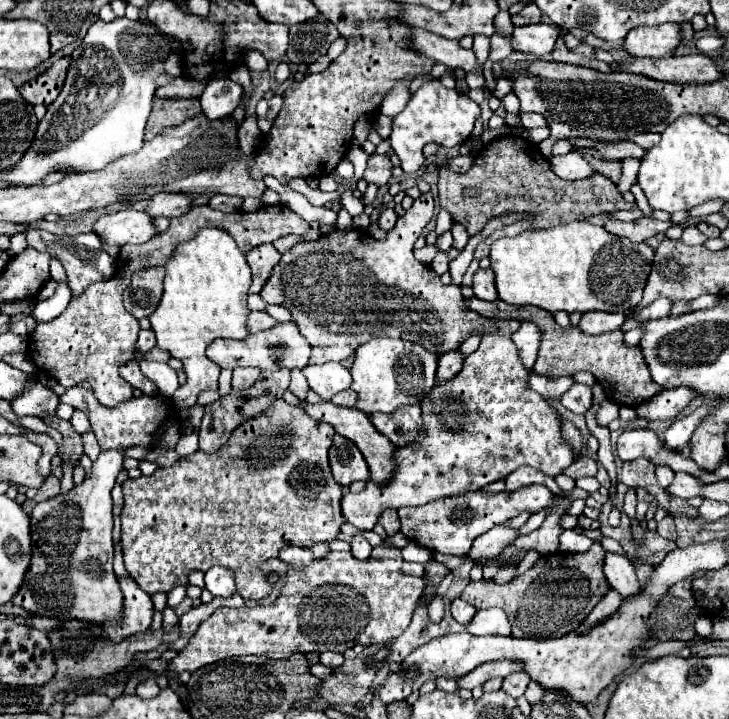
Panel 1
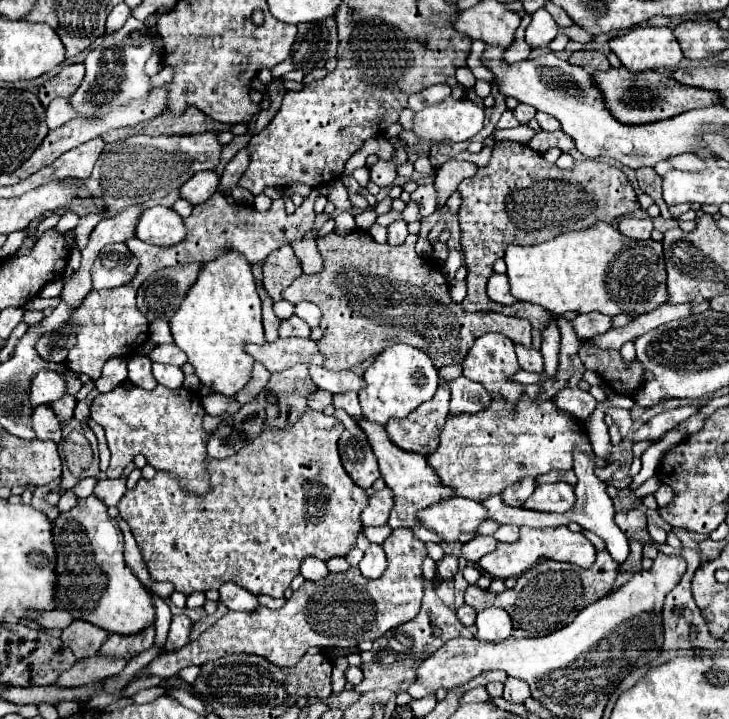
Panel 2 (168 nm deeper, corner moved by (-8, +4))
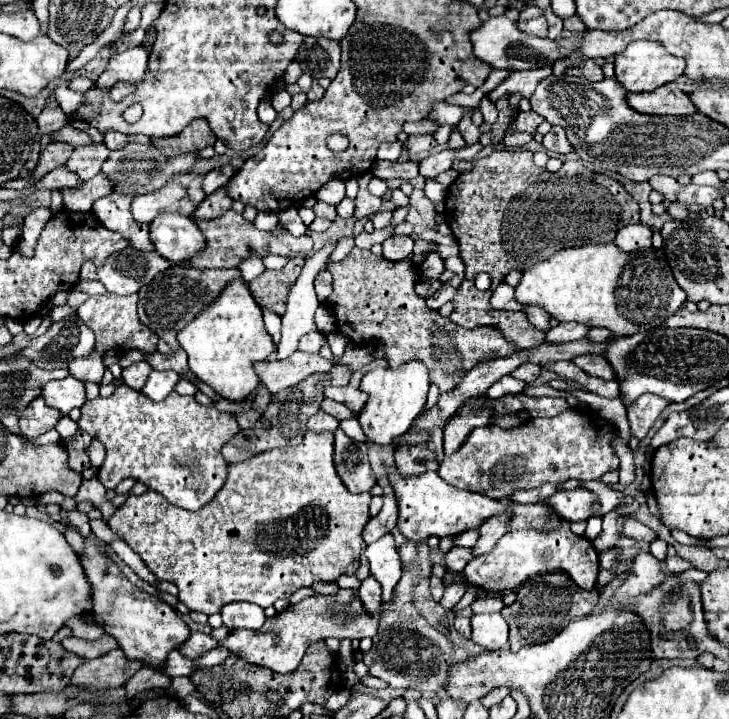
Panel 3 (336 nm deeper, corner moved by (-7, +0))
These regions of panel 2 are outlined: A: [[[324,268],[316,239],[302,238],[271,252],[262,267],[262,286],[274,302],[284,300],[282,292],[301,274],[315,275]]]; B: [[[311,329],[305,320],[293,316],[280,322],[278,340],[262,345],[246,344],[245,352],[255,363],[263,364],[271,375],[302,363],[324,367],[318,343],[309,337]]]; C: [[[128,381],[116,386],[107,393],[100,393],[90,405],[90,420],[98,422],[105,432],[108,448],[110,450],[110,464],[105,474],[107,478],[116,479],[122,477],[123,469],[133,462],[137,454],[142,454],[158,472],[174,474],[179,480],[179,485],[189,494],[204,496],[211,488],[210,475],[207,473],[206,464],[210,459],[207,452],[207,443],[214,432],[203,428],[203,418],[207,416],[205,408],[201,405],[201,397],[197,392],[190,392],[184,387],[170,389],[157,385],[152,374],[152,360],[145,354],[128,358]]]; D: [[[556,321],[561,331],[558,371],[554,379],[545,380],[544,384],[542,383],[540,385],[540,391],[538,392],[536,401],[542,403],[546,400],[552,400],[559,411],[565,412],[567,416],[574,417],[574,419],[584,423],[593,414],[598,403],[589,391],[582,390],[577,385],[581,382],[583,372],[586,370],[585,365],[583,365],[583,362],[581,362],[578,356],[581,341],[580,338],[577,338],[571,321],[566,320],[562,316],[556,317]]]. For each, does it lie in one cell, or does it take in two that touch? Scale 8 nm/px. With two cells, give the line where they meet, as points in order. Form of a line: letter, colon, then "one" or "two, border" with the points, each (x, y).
A: two, border (289, 246), (299, 260), (303, 272)
B: two, border (280, 337), (296, 336), (309, 338)
C: two, border (127, 383), (145, 389), (151, 389), (157, 385)
D: two, border (577, 387), (563, 387), (552, 399)

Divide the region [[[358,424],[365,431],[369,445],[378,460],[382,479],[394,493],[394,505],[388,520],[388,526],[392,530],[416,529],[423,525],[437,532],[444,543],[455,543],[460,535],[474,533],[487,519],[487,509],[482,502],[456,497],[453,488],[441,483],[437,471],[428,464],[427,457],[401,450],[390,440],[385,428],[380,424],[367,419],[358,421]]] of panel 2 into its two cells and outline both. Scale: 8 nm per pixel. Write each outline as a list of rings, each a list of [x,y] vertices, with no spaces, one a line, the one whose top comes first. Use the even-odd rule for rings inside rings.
[[[367,419],[358,421],[358,424],[365,431],[369,445],[371,445],[373,453],[378,460],[382,479],[385,480],[387,487],[394,493],[394,505],[388,520],[388,526],[392,530],[399,528],[416,529],[422,526],[419,520],[416,519],[420,510],[456,497],[453,488],[441,483],[437,471],[428,464],[427,457],[422,454],[416,454],[416,452],[401,450],[399,446],[396,446],[390,440],[385,428],[380,424],[372,423]]]
[[[453,497],[417,513],[421,525],[437,532],[444,543],[455,543],[460,535],[471,534],[487,519],[482,502]]]

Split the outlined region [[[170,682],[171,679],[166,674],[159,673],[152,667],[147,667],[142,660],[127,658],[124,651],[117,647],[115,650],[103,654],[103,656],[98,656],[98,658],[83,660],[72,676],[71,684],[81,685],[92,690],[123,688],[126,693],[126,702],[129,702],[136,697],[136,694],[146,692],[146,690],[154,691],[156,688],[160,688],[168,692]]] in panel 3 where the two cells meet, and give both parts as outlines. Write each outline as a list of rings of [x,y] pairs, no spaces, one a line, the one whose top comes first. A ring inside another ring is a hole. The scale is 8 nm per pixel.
[[[117,647],[98,658],[83,660],[72,676],[71,684],[92,690],[122,688],[143,666],[144,661],[127,658],[124,651]]]
[[[145,665],[134,674],[132,679],[125,682],[122,688],[126,693],[126,702],[129,702],[132,698],[136,697],[136,694],[146,692],[146,690],[154,691],[156,688],[160,688],[168,692],[170,682],[171,679],[166,674],[159,673],[152,667]]]

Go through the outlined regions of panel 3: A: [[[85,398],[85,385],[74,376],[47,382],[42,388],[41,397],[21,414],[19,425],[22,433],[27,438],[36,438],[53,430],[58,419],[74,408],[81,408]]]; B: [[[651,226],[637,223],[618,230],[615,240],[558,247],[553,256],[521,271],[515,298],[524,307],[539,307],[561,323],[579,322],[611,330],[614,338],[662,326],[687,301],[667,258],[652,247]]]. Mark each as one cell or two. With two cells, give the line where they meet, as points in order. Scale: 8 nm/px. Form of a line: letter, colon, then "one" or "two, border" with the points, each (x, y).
A: two, border (41, 397), (46, 404), (55, 407), (62, 415)
B: two, border (612, 241), (628, 252), (651, 247)

